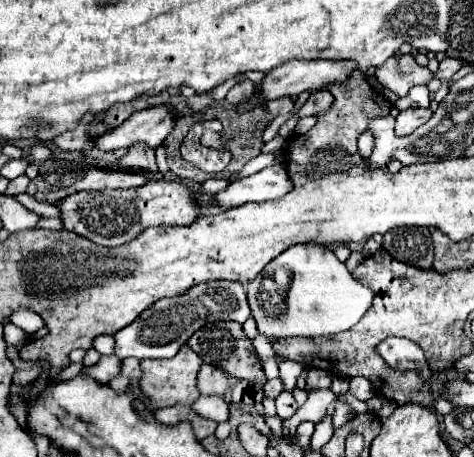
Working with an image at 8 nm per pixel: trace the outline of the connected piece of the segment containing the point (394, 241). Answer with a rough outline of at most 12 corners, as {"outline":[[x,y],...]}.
{"outline":[[429,227],[391,229],[381,247],[401,263],[431,269]]}

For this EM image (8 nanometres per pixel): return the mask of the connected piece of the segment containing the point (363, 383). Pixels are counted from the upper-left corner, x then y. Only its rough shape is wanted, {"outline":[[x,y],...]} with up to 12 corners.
{"outline":[[353,377],[349,391],[359,401],[373,397],[369,379]]}

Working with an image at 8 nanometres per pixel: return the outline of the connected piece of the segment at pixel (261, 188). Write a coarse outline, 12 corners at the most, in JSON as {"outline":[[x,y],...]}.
{"outline":[[285,165],[233,181],[215,195],[231,209],[279,199],[293,189]]}

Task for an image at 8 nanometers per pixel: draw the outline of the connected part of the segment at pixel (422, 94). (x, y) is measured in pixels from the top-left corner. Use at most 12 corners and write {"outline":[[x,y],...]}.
{"outline":[[427,85],[413,87],[405,97],[411,105],[429,107]]}

